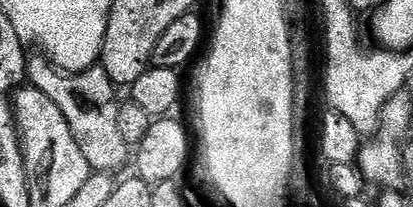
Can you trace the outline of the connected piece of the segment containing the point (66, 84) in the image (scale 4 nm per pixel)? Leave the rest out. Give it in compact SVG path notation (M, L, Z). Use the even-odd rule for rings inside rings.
M44 56L30 57L25 64L28 85L43 92L55 104L75 136L75 144L83 151L90 171L113 174L131 162L131 147L119 132L119 94L118 87L100 68L84 70L78 74L67 74L57 69Z

